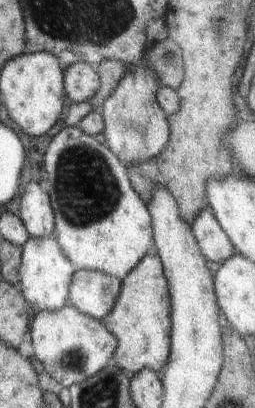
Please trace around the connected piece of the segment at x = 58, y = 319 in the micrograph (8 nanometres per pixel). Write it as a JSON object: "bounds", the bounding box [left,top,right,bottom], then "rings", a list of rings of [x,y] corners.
{"bounds":[29,303,117,388],"rings":[[[68,303],[58,311],[37,312],[29,330],[37,363],[42,364],[44,371],[54,377],[62,388],[72,387],[104,369],[117,349],[117,339],[113,333],[106,331],[100,321]]]}

